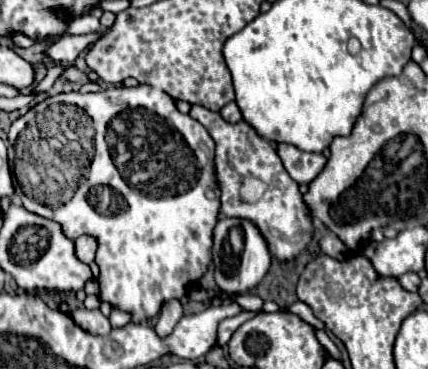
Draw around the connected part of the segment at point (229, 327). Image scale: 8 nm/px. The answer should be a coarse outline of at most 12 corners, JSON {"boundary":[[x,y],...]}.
{"boundary":[[242,311],[221,321],[217,344],[227,344],[238,327],[259,312]]}

